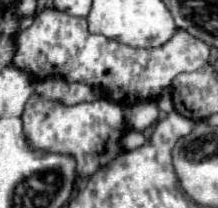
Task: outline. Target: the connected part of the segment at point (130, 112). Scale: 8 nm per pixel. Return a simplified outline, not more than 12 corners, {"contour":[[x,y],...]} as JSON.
{"contour":[[156,101],[124,107],[128,127],[143,132],[158,121]]}

